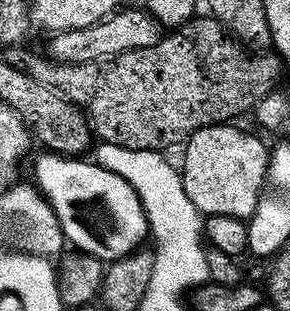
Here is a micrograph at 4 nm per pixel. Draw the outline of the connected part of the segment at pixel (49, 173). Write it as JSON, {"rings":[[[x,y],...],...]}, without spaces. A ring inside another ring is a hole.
{"rings":[[[41,153],[37,159],[36,186],[55,209],[55,217],[59,217],[66,240],[78,252],[102,261],[132,255],[150,234],[149,218],[145,215],[137,190],[123,177],[100,167],[95,161],[85,161],[81,157]]]}

